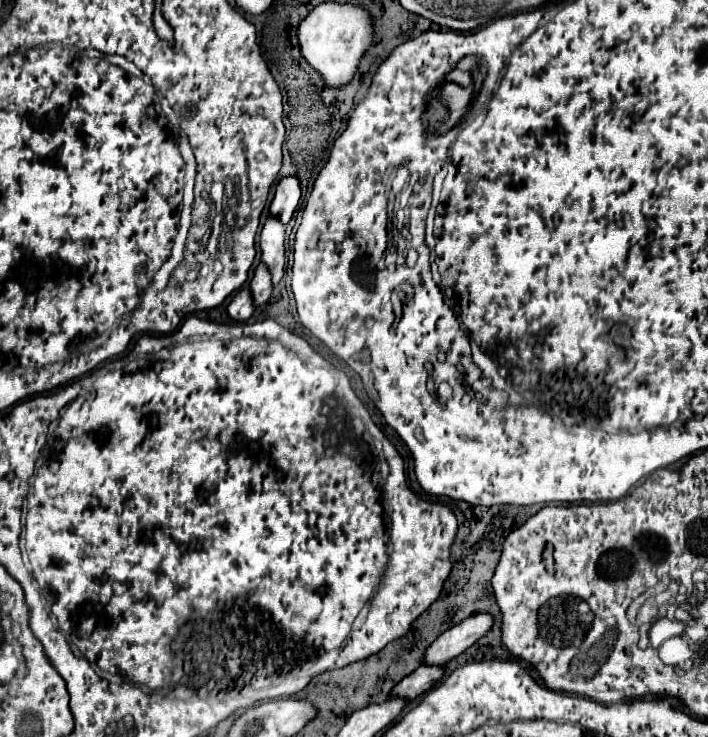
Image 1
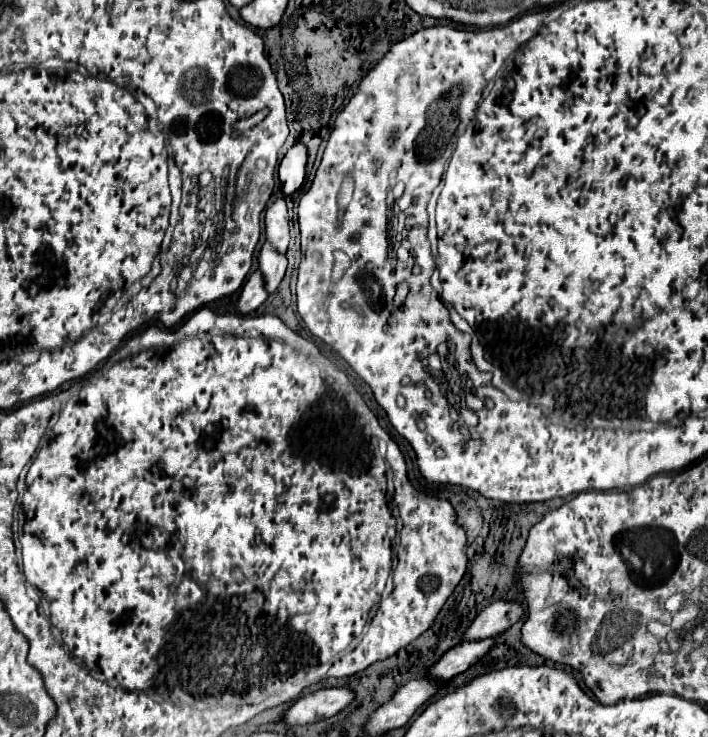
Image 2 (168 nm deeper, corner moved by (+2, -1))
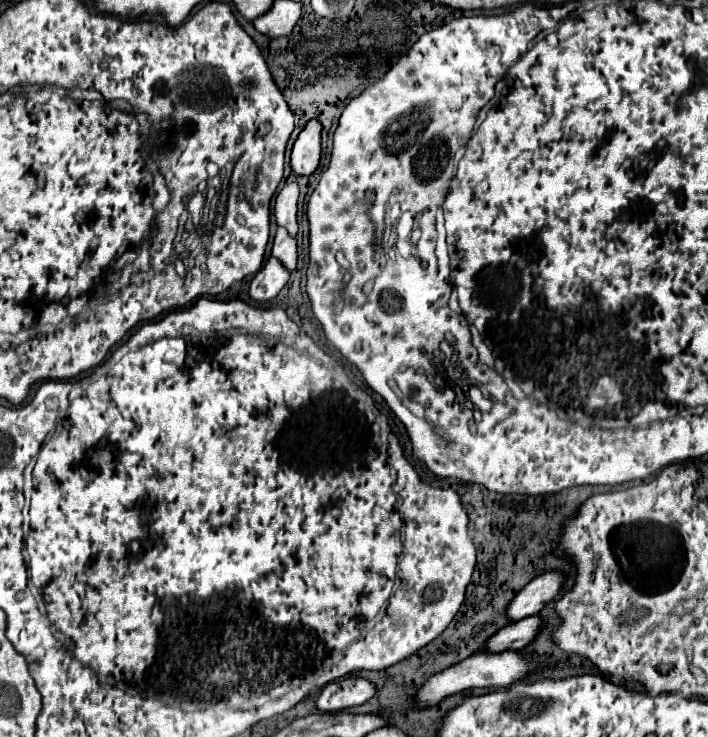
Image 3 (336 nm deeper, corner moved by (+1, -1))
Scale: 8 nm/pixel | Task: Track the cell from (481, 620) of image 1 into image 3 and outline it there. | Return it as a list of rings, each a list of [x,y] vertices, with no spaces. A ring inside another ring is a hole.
[[[544,573],[530,581],[506,607],[506,617],[510,621],[520,621],[528,615],[536,615],[546,603],[550,603],[562,585],[564,577],[560,573]]]

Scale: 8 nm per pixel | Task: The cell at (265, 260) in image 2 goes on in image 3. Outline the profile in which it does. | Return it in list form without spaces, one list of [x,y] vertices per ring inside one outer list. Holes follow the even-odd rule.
[[[278,227],[274,245],[272,245],[272,257],[276,257],[290,273],[296,269],[296,239],[288,235],[286,229]]]

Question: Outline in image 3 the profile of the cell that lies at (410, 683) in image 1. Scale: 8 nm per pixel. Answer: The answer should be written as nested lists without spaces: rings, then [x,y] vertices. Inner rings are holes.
[[[536,615],[520,619],[520,621],[512,621],[506,627],[502,627],[500,631],[496,631],[484,645],[484,653],[504,653],[504,651],[518,651],[522,647],[526,647],[536,631],[540,627],[540,619]]]

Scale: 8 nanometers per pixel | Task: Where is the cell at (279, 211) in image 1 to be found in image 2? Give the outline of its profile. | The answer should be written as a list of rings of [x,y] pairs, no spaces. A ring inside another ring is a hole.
[[[295,143],[283,157],[279,165],[279,179],[285,195],[295,193],[305,179],[305,169],[307,169],[307,147],[303,143]]]

